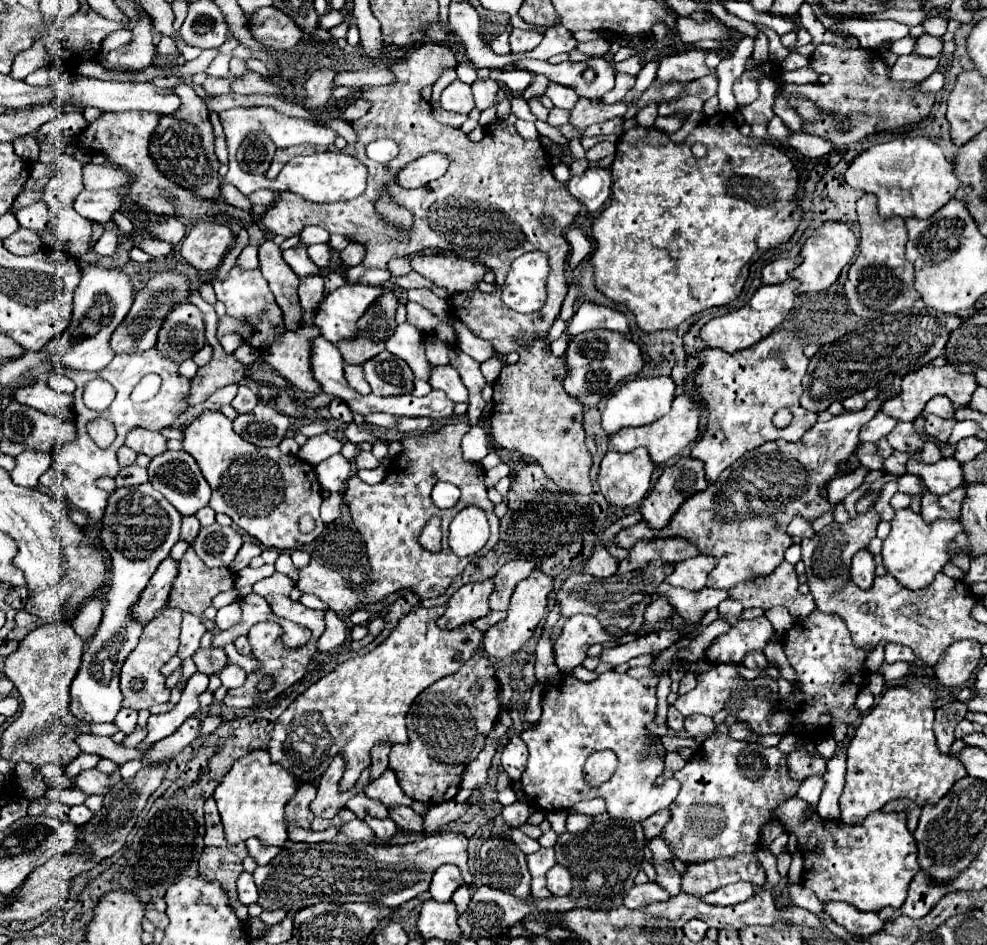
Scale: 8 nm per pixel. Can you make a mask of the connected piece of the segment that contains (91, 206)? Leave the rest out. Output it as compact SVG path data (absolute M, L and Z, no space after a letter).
M83 190L73 204L75 212L91 222L109 222L113 212L125 204L125 198L119 190Z

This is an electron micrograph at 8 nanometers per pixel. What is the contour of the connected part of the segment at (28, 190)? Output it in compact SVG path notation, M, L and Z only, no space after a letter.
M29 178L29 180L27 180L27 184L25 184L25 188L23 188L23 192L21 192L21 194L15 198L11 212L17 212L19 208L29 206L29 204L37 202L37 200L43 196L41 192L35 192L33 188L35 188L35 180L33 180L33 178Z

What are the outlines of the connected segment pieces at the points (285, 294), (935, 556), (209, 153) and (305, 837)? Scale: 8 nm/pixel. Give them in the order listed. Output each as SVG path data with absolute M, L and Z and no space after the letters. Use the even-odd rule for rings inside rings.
M227 216L229 224L239 224L241 228L247 230L249 234L249 242L259 246L259 254L261 254L261 272L265 276L265 280L271 286L271 292L275 294L275 302L279 304L279 308L283 310L283 318L285 318L285 328L287 330L297 330L301 326L301 306L299 306L299 298L297 298L297 286L299 286L299 278L295 276L295 272L291 272L289 264L283 260L281 248L271 240L265 242L263 232L257 224L243 224L241 220L235 220L233 216Z
M903 508L897 510L891 520L891 532L883 540L881 556L887 574L891 574L903 588L919 590L929 586L949 558L959 552L969 554L967 534L963 532L959 520L935 520L933 524L925 524L921 514L915 514L911 508Z
M175 84L173 90L181 98L183 110L177 110L159 120L159 128L155 128L155 136L151 136L149 144L151 158L155 160L159 172L163 172L163 176L167 176L171 182L191 190L199 198L215 200L219 198L221 182L217 174L219 160L213 148L213 128L209 122L209 110L191 86Z
M289 826L289 840L291 842L325 842L325 840L333 840L337 836L337 830L331 828L327 832L313 832L313 830L303 830L303 828L295 828Z

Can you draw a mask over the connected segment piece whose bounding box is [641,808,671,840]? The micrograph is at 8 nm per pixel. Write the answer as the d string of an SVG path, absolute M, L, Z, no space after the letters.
M665 808L665 810L655 812L647 820L643 820L641 826L643 826L643 832L645 832L645 840L651 840L651 838L659 836L661 830L663 830L663 826L669 822L669 818L671 818L671 812Z

